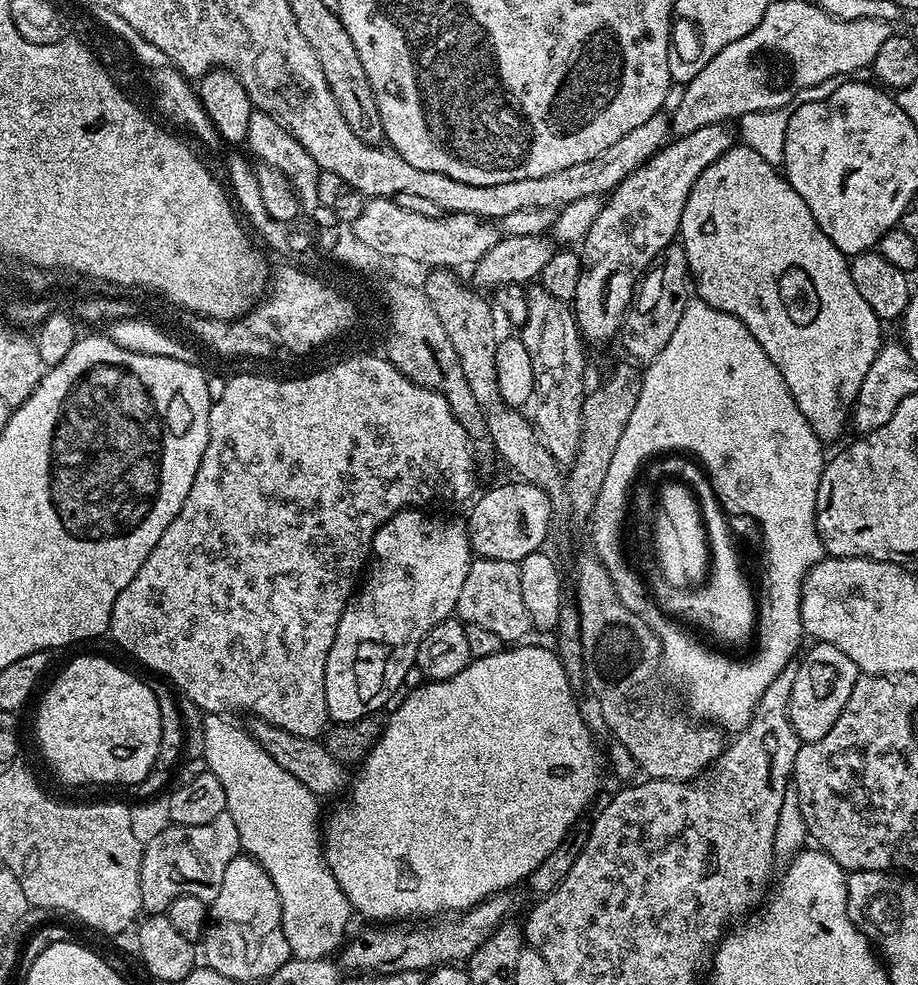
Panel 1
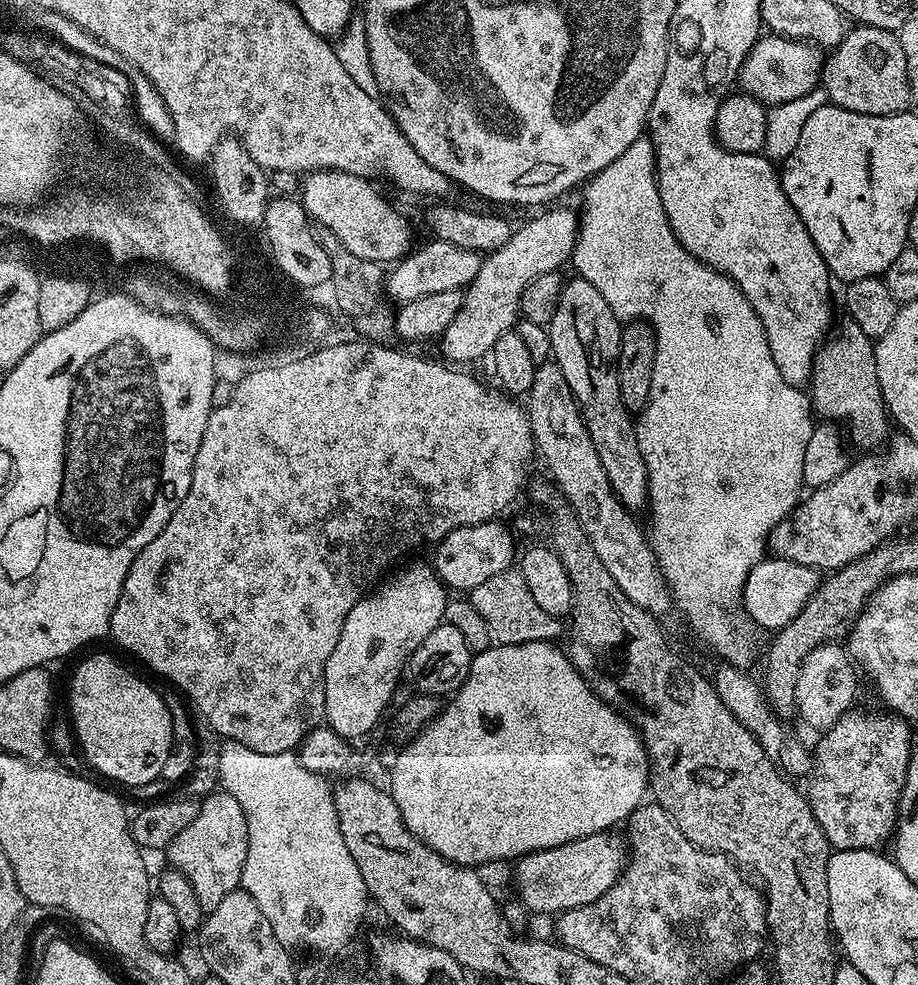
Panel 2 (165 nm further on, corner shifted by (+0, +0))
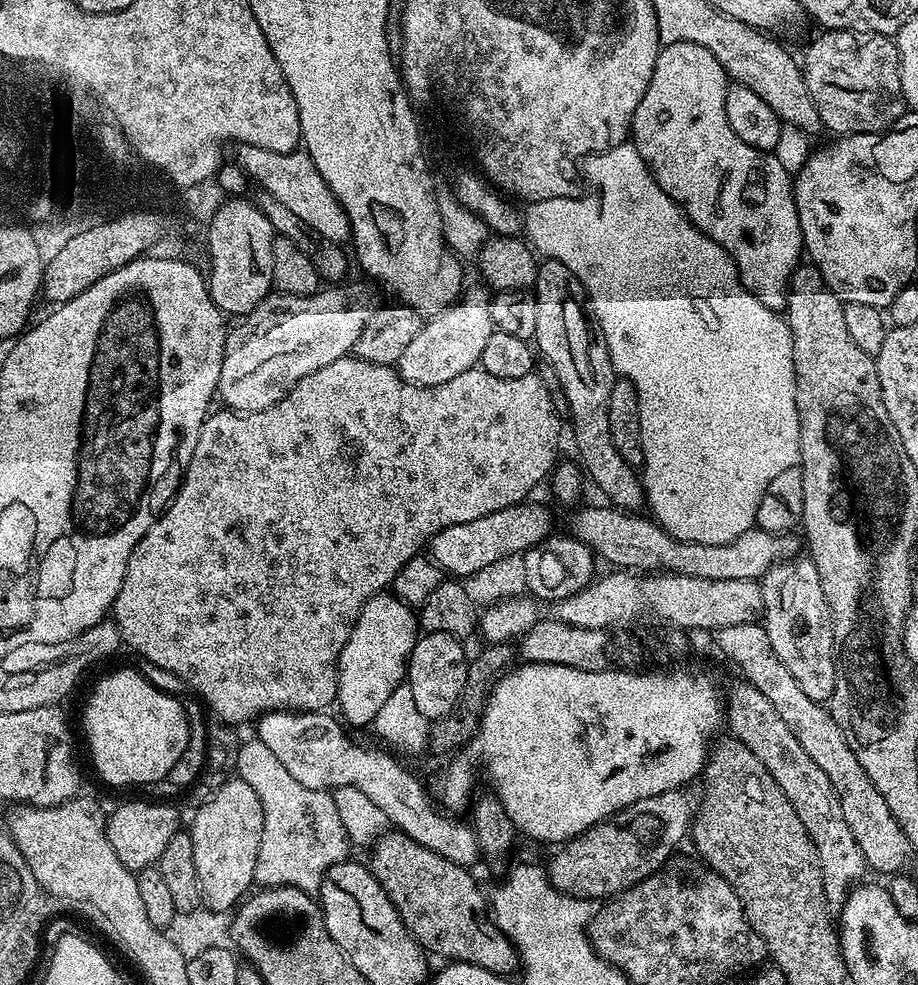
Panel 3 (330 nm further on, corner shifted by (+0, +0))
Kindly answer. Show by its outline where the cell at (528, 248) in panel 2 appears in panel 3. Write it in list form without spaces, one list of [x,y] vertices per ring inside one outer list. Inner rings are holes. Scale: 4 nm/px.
[[[484,291],[485,293],[470,292],[425,322],[422,330],[418,330],[418,335],[406,345],[406,350],[402,350],[402,358],[398,358],[394,367],[403,380],[414,386],[442,386],[442,382],[450,382],[450,378],[458,378],[458,374],[479,365],[482,350],[486,347],[490,334],[494,331],[488,304],[490,296],[487,291]]]

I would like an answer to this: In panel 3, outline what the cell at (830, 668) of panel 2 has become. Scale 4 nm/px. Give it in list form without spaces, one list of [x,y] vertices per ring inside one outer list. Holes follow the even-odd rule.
[[[810,558],[800,559],[783,560],[762,577],[762,623],[766,634],[770,634],[774,654],[778,654],[778,658],[782,658],[782,666],[794,674],[794,682],[798,682],[810,698],[828,702],[834,694],[836,677],[832,615],[814,562]]]

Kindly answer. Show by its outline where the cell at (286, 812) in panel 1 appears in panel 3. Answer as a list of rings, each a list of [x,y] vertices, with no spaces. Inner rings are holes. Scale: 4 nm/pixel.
[[[249,738],[234,756],[234,772],[239,779],[250,782],[254,794],[258,794],[258,802],[262,802],[264,825],[262,826],[262,846],[258,846],[258,862],[254,862],[254,881],[260,888],[277,888],[290,886],[309,894],[319,893],[320,884],[330,866],[341,864],[349,859],[350,841],[346,834],[346,826],[342,826],[342,818],[338,818],[338,806],[334,806],[331,791],[310,790],[310,786],[302,786],[274,758],[274,753],[266,746],[266,742]]]

